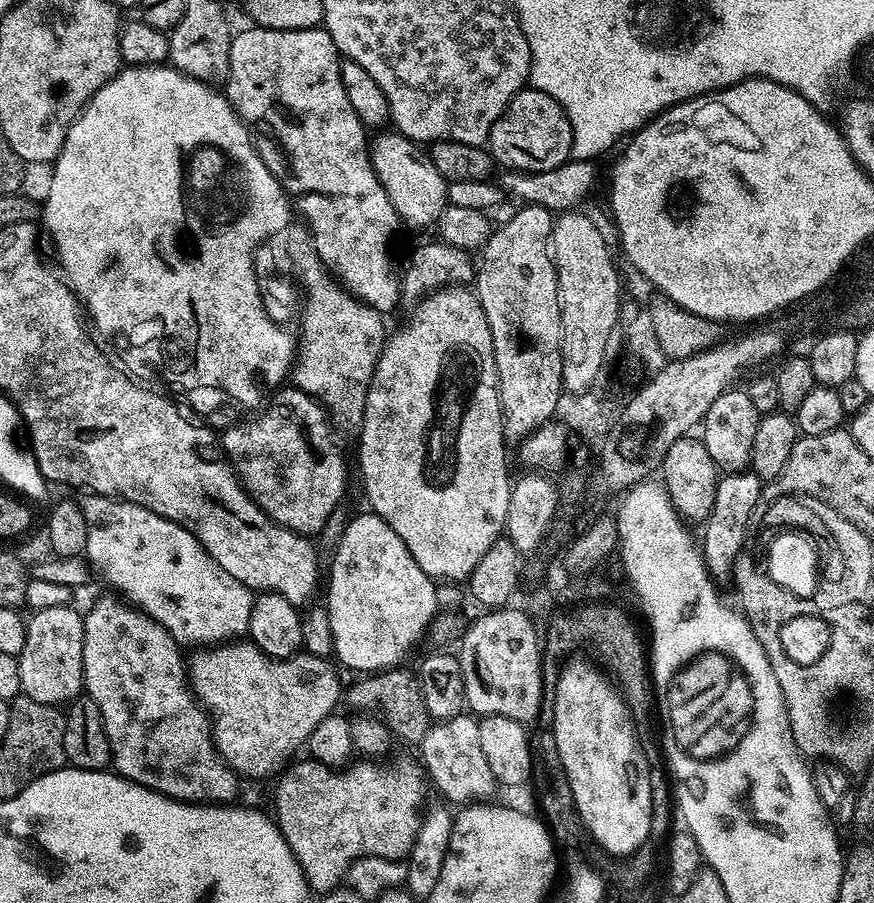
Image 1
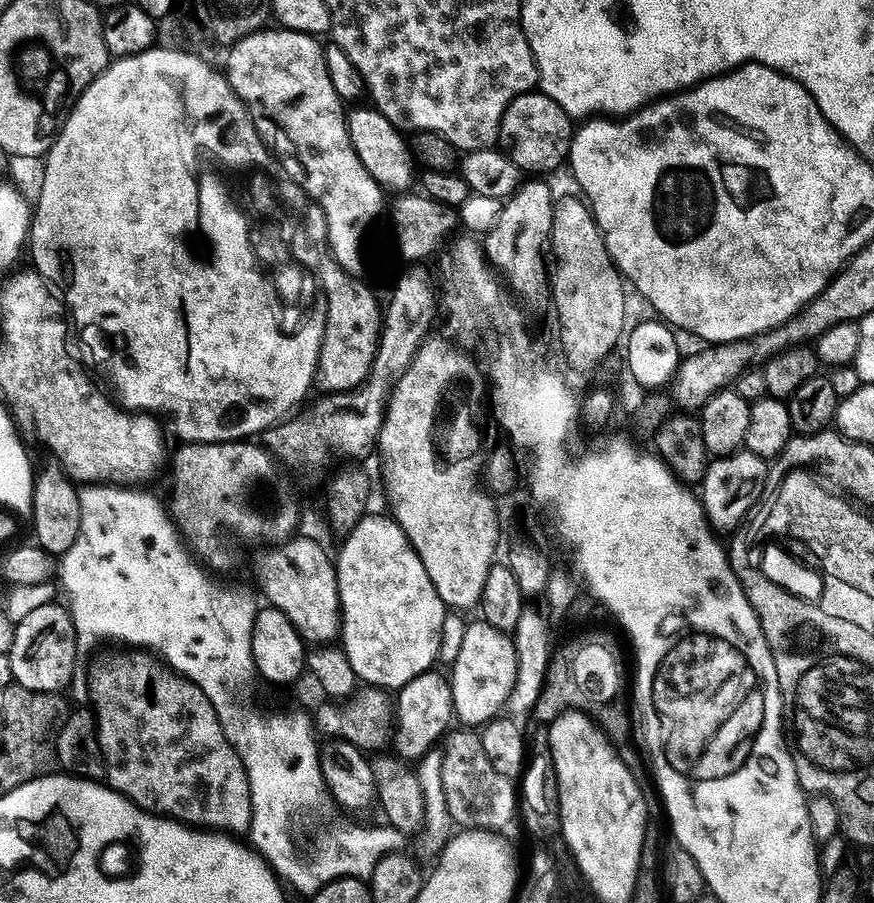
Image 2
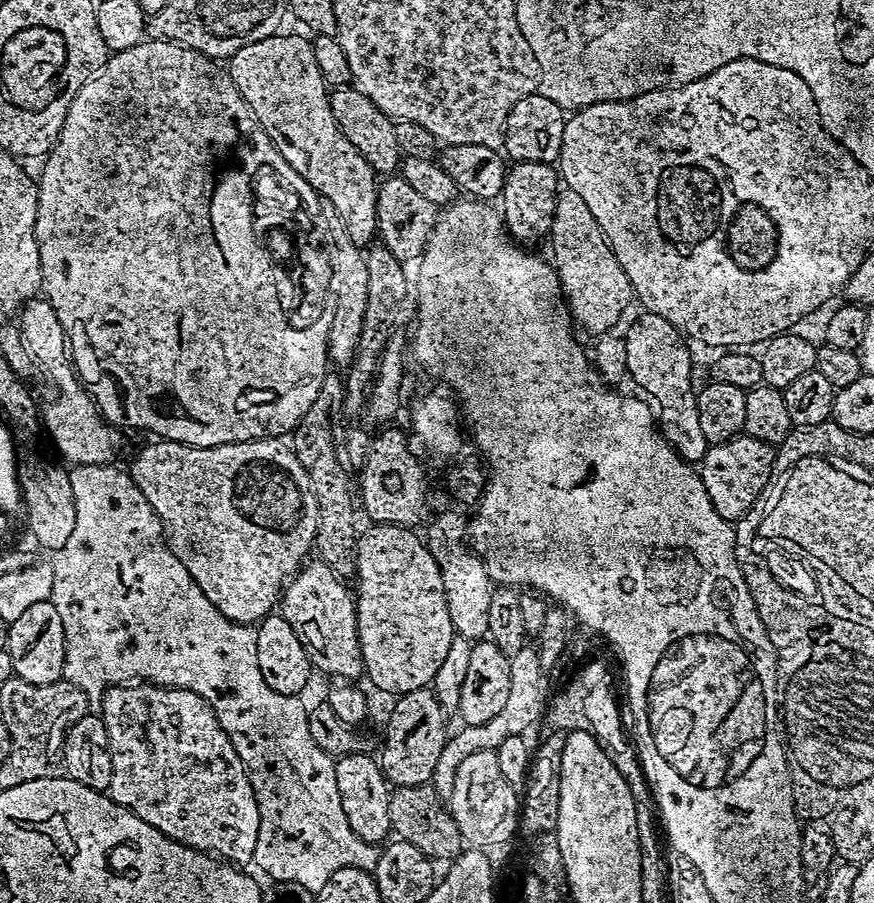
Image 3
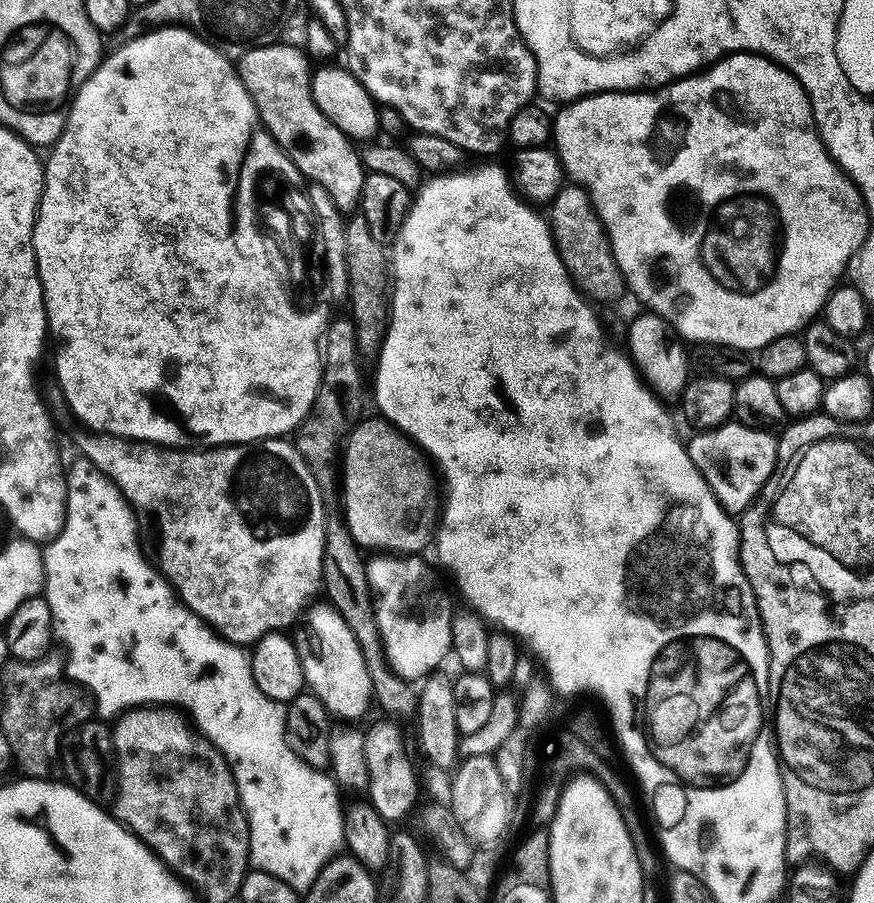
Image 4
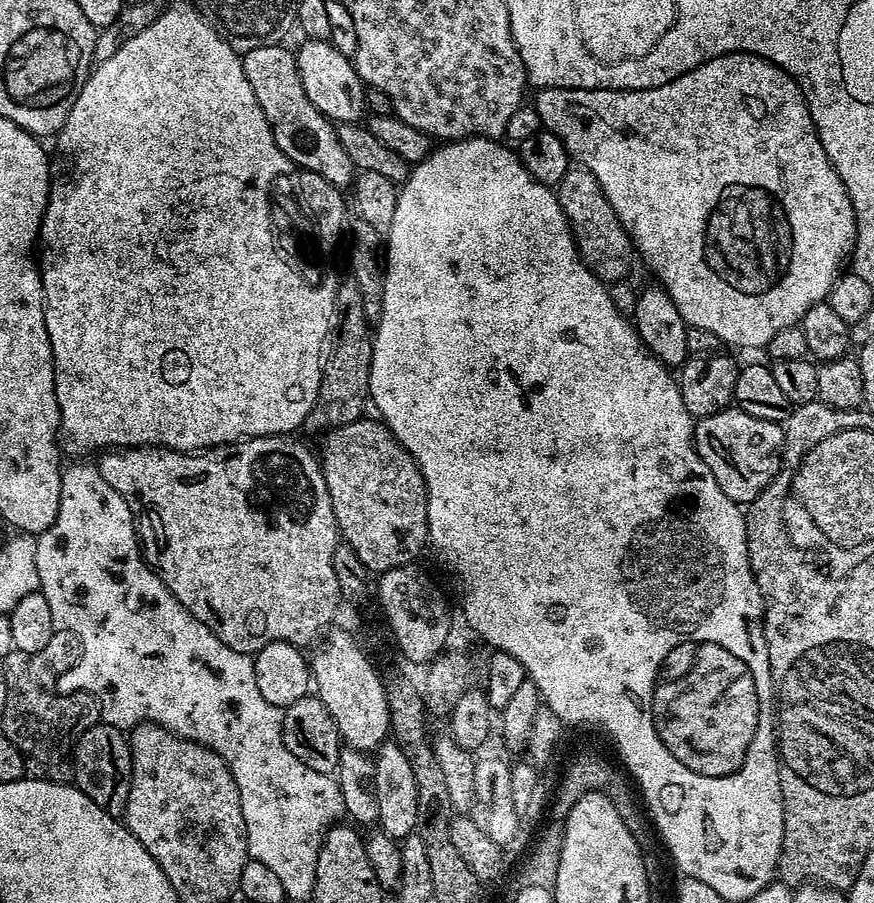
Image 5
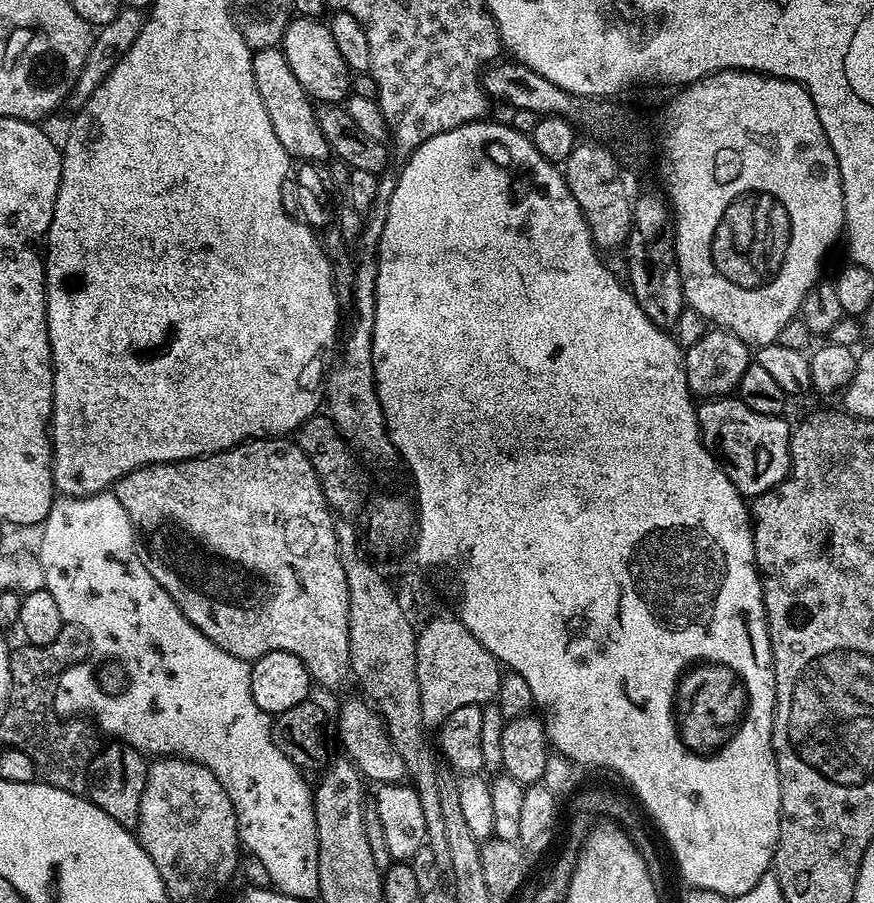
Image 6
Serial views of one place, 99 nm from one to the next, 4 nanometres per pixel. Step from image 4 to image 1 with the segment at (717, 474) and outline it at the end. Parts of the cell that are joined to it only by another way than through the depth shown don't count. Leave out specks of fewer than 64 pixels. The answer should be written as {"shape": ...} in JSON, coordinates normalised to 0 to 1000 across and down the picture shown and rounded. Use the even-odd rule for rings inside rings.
{"shape":[[[858,520],[835,523],[820,530],[817,560],[812,565],[810,575],[803,580],[805,625],[818,639],[839,637],[842,619],[852,605],[851,597],[856,591],[856,579],[860,576],[860,566],[870,550],[871,539],[872,534]]]}

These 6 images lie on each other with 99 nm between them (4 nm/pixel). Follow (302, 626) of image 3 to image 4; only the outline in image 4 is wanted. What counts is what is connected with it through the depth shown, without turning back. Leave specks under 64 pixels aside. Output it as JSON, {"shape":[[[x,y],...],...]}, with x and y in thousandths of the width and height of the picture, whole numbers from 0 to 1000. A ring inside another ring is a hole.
{"shape":[[[371,667],[371,669],[362,669],[358,668],[356,672],[351,674],[350,678],[350,687],[352,682],[352,692],[349,693],[348,697],[344,698],[343,701],[338,701],[336,708],[343,719],[343,732],[346,733],[346,742],[348,743],[348,756],[355,763],[357,770],[363,771],[371,779],[372,784],[375,785],[376,790],[381,794],[391,793],[390,796],[397,798],[406,798],[407,794],[416,793],[421,788],[421,779],[424,781],[427,779],[427,766],[424,762],[424,753],[423,745],[419,740],[419,730],[416,730],[414,720],[410,713],[410,708],[405,704],[405,700],[400,698],[400,693],[396,691],[396,685],[388,679],[388,677],[383,673],[383,671],[379,667]]]}

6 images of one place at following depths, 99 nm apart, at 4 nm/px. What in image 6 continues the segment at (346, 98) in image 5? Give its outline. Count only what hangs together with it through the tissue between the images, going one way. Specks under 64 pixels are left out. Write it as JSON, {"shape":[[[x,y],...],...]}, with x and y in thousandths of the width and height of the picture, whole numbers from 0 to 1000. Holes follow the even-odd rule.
{"shape":[[[340,17],[331,22],[318,52],[324,58],[327,69],[332,69],[336,86],[346,91],[358,112],[367,116],[388,116],[399,105],[400,76],[387,51],[382,51],[382,38],[378,38],[374,25],[355,18]]]}

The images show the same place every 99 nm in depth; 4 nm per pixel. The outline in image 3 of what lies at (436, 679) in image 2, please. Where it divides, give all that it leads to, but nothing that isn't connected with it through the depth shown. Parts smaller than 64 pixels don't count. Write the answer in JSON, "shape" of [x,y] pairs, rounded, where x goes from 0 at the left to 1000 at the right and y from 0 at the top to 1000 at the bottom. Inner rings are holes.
{"shape":[[[493,761],[463,766],[444,793],[444,807],[439,811],[439,825],[435,828],[432,845],[445,869],[453,873],[489,868],[498,857],[502,836],[510,821],[508,796],[510,790]]]}

